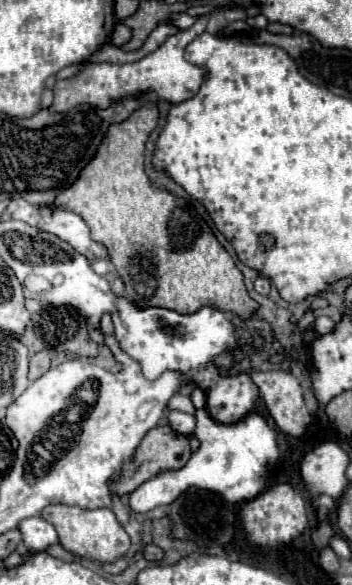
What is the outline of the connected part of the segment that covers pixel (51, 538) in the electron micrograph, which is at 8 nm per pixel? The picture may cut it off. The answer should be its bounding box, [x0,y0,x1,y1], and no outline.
[19,516,59,554]

